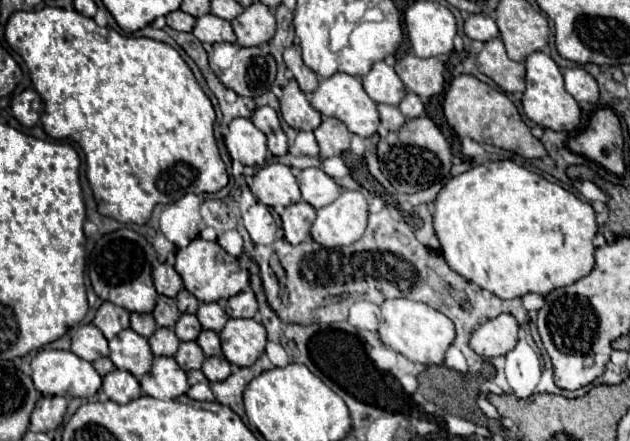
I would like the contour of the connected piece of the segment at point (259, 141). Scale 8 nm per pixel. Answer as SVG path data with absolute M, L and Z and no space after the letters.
M235 118L229 124L229 134L225 136L225 146L233 160L245 166L261 168L267 158L267 138L255 128L249 118Z

